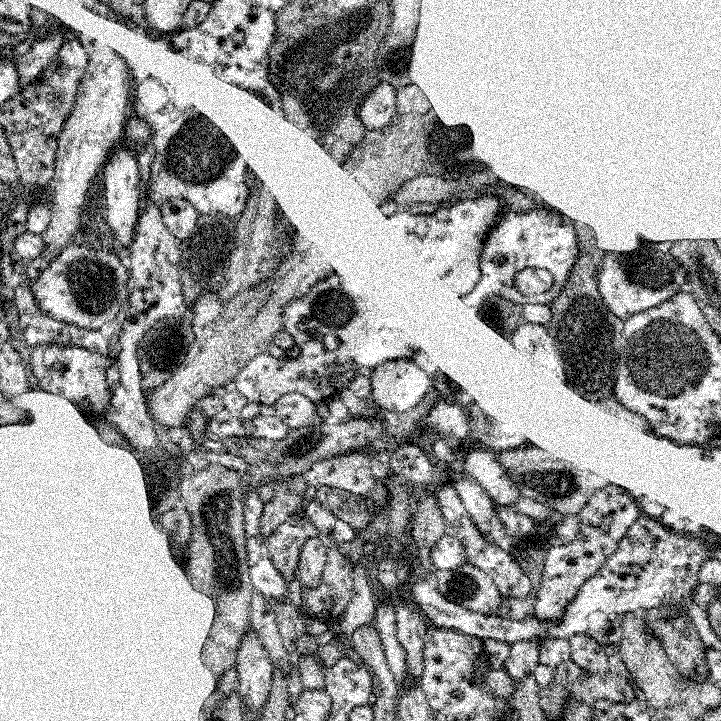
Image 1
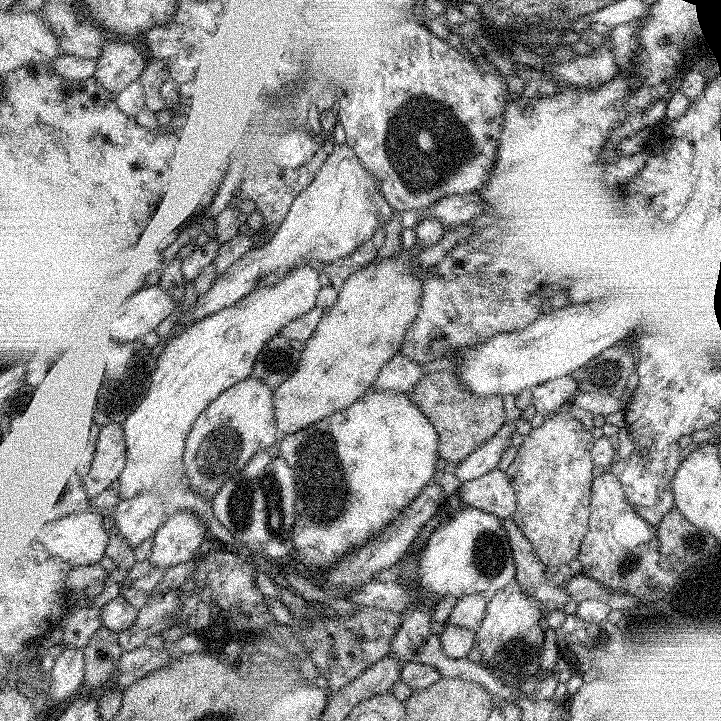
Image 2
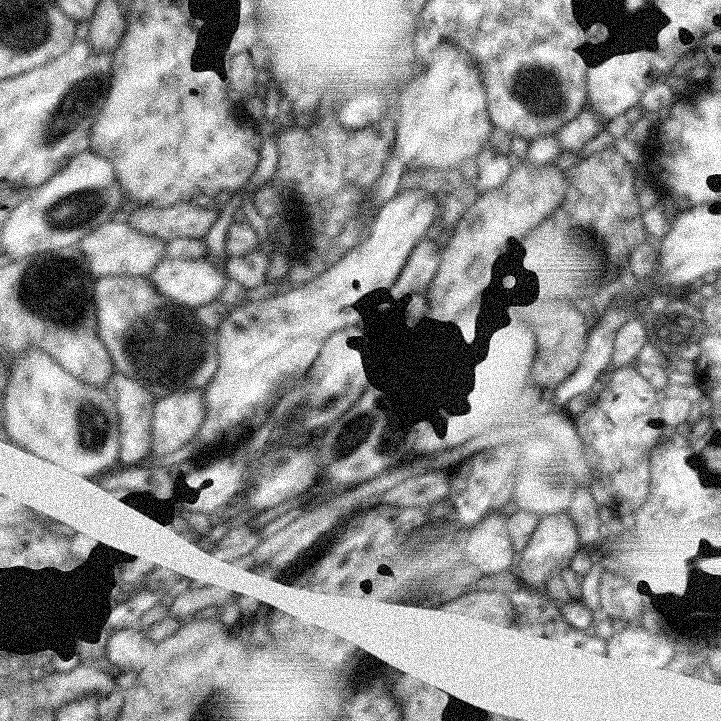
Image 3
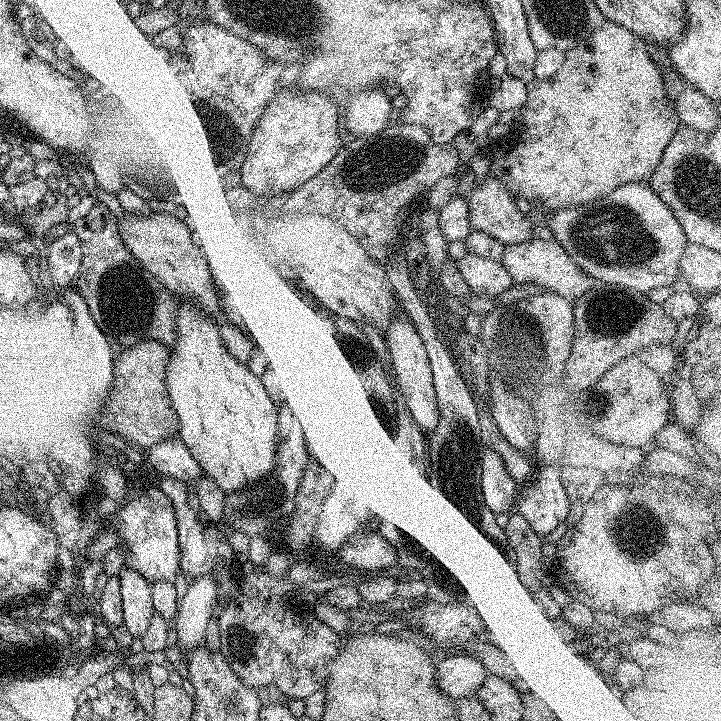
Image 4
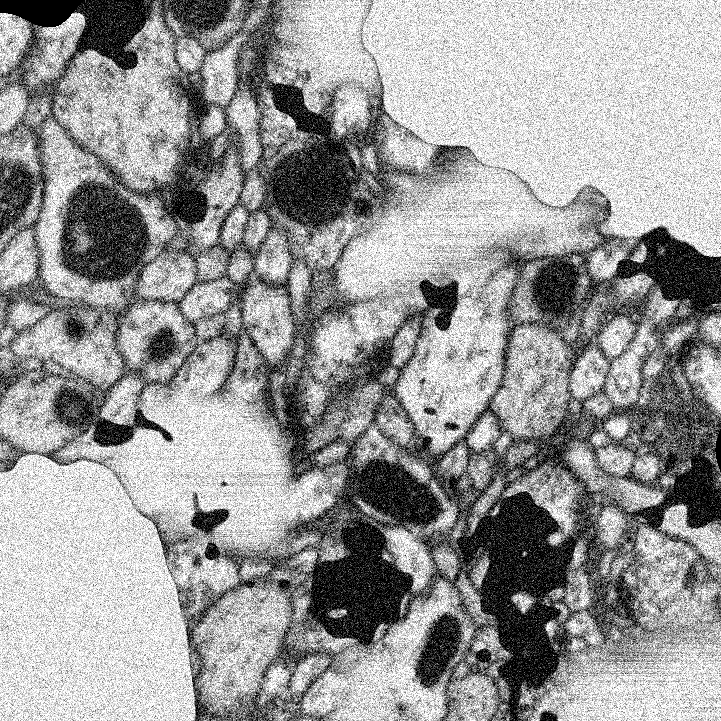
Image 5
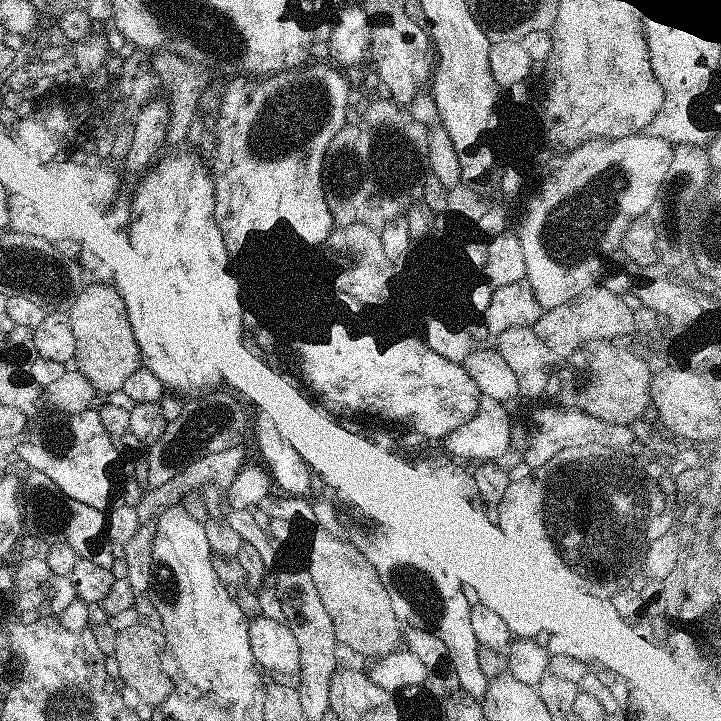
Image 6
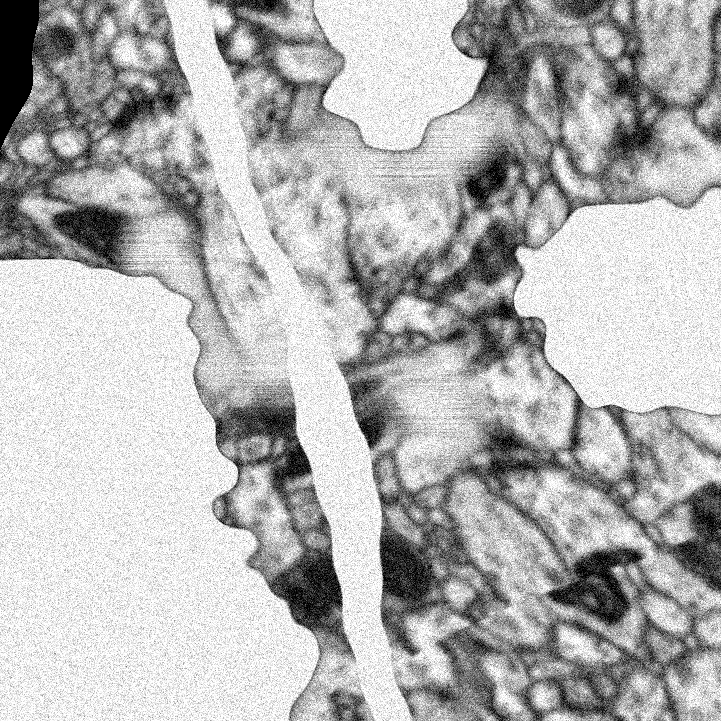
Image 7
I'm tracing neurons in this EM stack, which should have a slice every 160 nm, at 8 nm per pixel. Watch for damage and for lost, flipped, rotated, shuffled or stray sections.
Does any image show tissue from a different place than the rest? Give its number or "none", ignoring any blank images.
1

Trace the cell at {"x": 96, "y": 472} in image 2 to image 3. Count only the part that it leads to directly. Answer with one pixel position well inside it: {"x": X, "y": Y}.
{"x": 177, "y": 421}

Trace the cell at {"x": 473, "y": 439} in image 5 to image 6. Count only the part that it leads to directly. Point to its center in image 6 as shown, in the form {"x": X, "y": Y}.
{"x": 139, "y": 386}

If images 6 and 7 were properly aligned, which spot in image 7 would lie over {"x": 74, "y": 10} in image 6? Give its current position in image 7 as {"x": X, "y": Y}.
{"x": 159, "y": 39}

